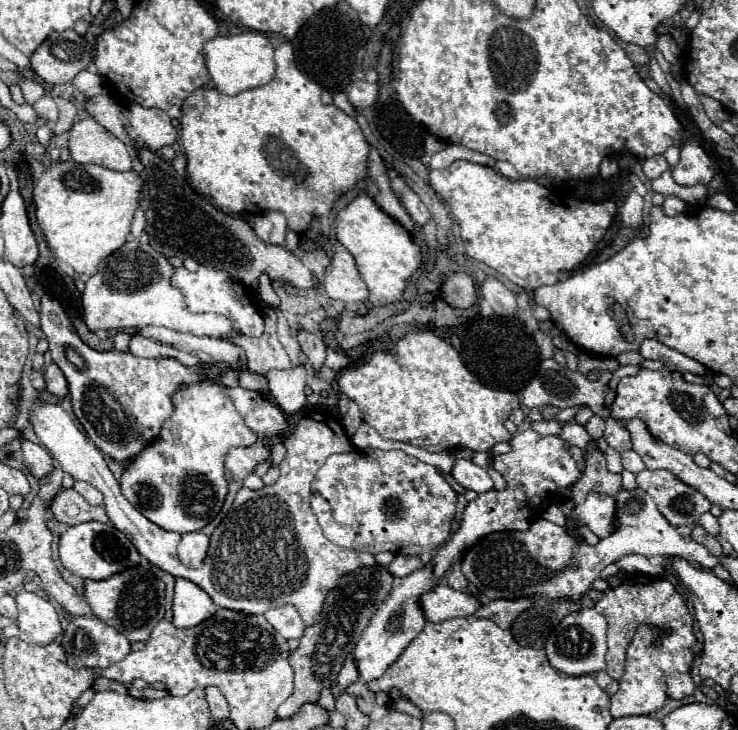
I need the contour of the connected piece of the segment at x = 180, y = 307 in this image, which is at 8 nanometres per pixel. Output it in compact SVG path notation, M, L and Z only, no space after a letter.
M128 240L114 254L104 258L98 272L90 276L82 292L83 320L90 330L120 330L134 326L164 326L180 332L190 332L196 336L230 338L236 328L226 316L220 314L194 314L186 308L184 296L178 288L170 284L174 268L170 262L158 254L150 244L140 240Z

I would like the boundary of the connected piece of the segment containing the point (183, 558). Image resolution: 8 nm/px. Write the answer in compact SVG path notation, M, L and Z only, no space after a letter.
M188 532L182 534L182 540L178 544L178 558L184 566L188 568L198 568L202 566L206 552L208 552L210 538L202 532Z

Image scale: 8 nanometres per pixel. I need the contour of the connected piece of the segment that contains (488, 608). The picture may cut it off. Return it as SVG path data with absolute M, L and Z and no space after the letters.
M520 598L518 602L510 602L510 600L492 600L486 606L480 606L474 616L478 618L490 618L494 620L500 628L510 628L510 624L514 622L514 618L524 612L526 608L530 608L530 598Z

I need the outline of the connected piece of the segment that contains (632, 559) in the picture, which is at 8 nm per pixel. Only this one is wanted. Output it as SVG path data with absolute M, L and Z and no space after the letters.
M628 554L626 558L620 558L618 562L616 562L616 566L620 568L620 570L626 570L626 572L642 572L642 574L652 574L652 576L656 576L656 574L662 574L664 572L664 568L662 566L652 566L650 562L648 562L648 558L646 556L640 556L640 554Z

